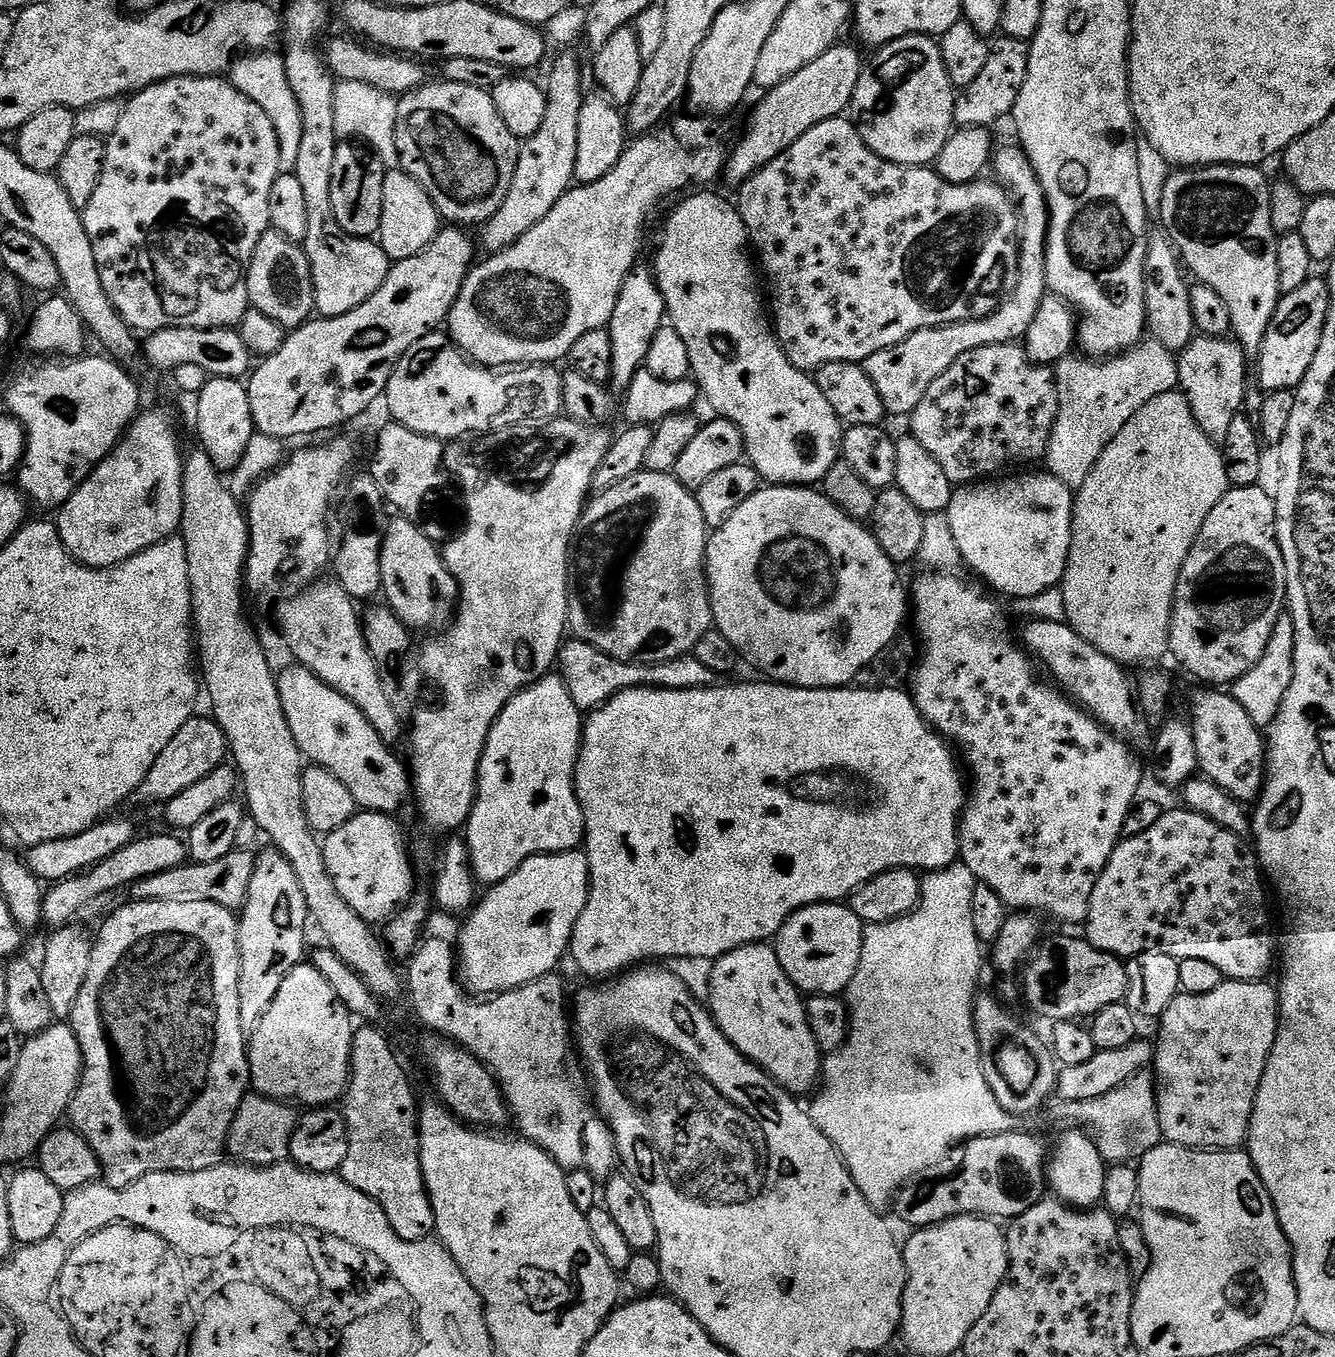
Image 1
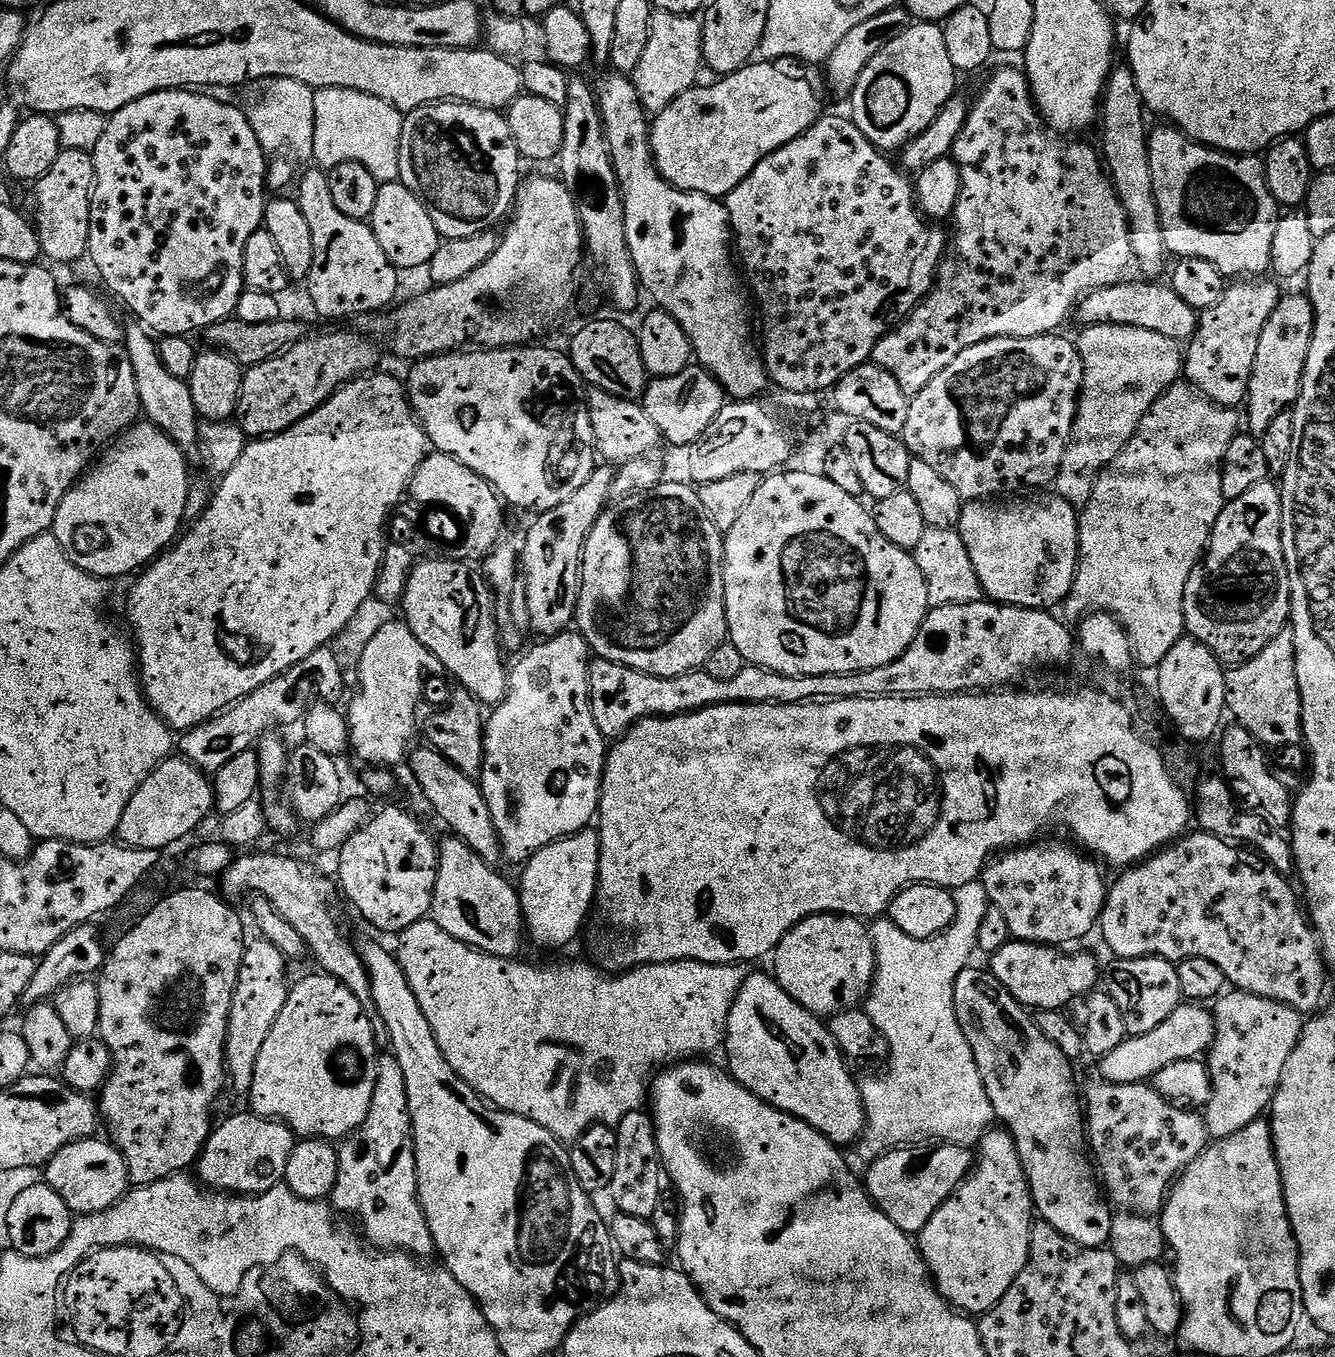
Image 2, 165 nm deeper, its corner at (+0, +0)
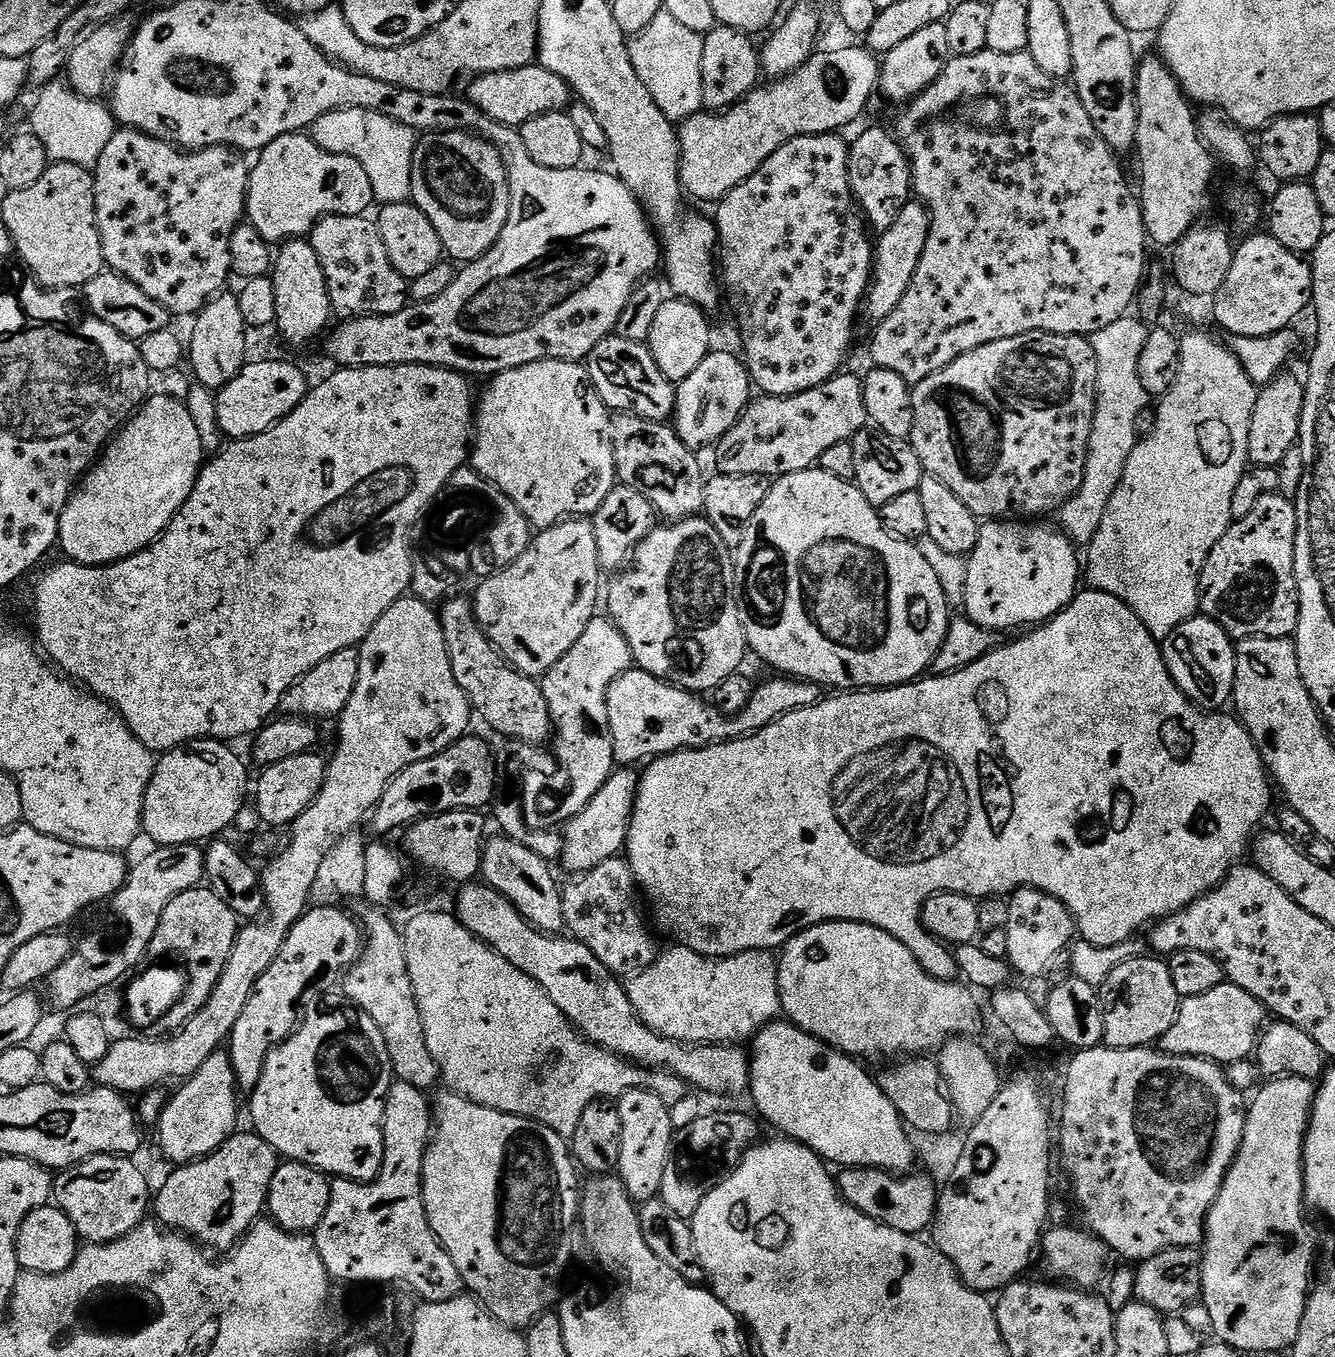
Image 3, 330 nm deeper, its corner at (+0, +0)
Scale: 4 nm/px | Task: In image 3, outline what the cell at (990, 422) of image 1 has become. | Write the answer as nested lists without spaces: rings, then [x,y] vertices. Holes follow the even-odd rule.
[[[1027,332],[1014,338],[1002,338],[986,346],[978,346],[962,354],[950,366],[930,374],[912,388],[912,413],[914,426],[910,443],[918,454],[927,475],[938,478],[962,498],[966,507],[977,518],[1044,518],[1047,512],[1059,513],[1062,507],[1082,486],[1082,478],[1088,461],[1090,430],[1094,426],[1096,387],[1098,386],[1098,362],[1092,349],[1091,339],[1083,336],[1067,336],[1053,332]]]

